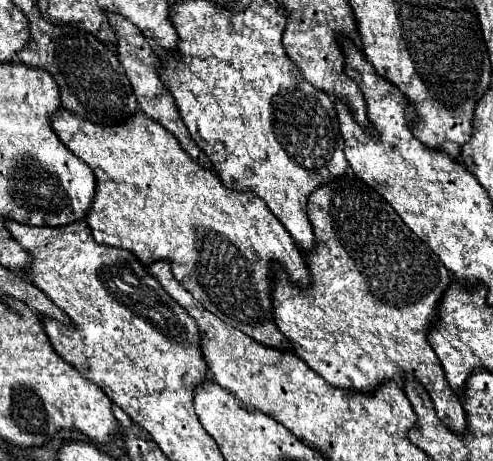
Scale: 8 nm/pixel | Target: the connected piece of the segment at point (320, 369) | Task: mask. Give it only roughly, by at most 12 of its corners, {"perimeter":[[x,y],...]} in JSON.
{"perimeter":[[367,184],[315,190],[309,290],[275,322],[331,386],[413,376],[467,414],[427,334],[451,274]]}

